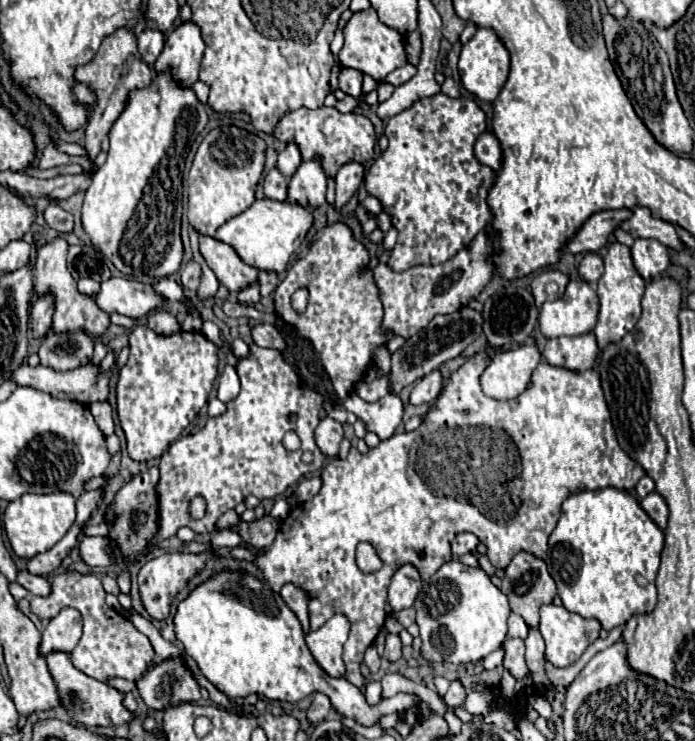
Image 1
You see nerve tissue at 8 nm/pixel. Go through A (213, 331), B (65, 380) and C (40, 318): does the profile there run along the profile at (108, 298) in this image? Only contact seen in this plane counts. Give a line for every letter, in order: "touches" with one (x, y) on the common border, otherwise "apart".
A: apart
B: apart
C: apart

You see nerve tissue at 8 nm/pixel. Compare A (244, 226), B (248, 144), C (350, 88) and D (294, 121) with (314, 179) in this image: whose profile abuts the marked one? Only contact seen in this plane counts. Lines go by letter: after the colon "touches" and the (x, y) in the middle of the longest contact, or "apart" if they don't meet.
A: touches (300, 203)
B: apart
C: apart
D: touches (321, 162)

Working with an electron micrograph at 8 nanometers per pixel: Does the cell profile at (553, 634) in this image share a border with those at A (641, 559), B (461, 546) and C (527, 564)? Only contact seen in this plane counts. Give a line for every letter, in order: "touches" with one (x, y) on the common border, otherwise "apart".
A: touches (583, 615)
B: apart
C: touches (539, 612)

